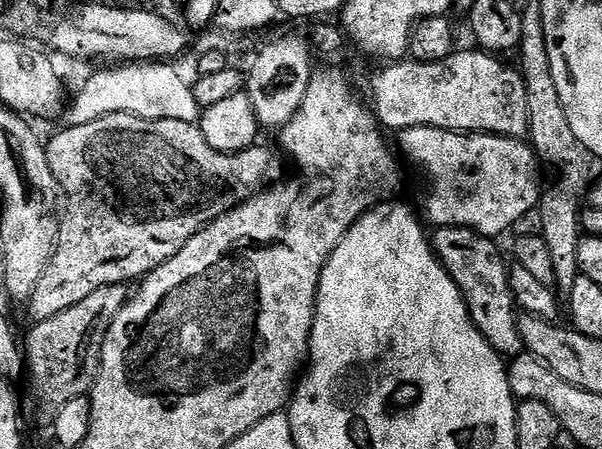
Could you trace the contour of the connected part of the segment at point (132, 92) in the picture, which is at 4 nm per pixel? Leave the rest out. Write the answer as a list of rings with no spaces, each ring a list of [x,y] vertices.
[[[169,63],[119,65],[93,74],[80,89],[75,101],[64,110],[66,126],[84,126],[106,114],[135,114],[145,119],[176,119],[196,122],[201,110],[186,82]]]

